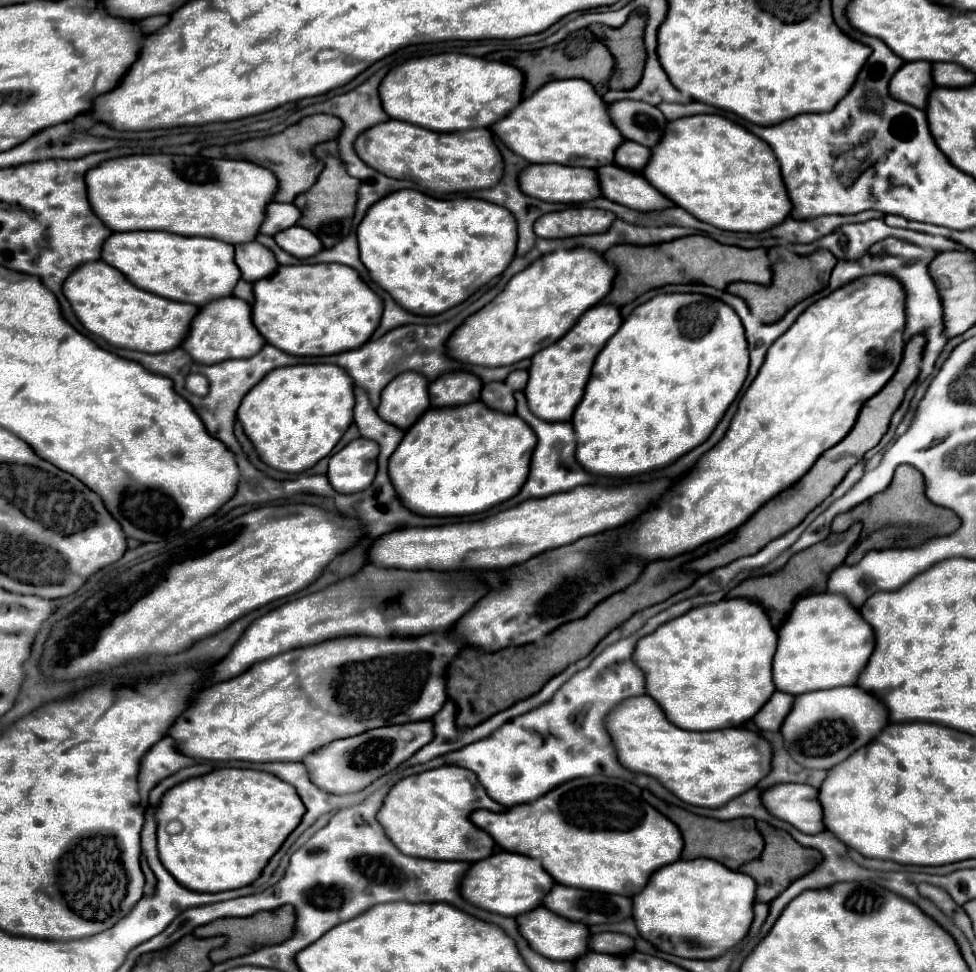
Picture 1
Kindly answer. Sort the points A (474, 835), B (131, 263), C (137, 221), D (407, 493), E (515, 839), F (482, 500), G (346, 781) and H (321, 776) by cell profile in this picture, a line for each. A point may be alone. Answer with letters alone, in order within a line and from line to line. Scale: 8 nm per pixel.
A
B
C
D F
E
G H

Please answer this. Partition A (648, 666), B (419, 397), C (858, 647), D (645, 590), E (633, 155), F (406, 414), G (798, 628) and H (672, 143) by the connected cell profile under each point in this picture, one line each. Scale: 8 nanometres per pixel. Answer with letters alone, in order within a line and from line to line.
A
B F
C G
D
E
H

